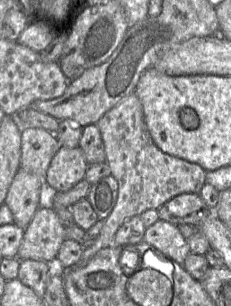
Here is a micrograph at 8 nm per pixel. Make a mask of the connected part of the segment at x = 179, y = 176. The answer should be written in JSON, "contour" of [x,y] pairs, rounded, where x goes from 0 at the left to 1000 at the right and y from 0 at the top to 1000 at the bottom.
{"contour":[[[576,301],[463,363],[416,402],[459,503],[481,572],[511,595],[502,667],[450,719],[450,735],[390,804],[364,804],[351,846],[325,873],[368,869],[424,820],[472,807],[515,742],[558,712],[641,683],[680,683],[792,631],[861,634],[892,598],[892,559],[853,533],[710,500],[667,467],[628,402],[619,350]]]}

